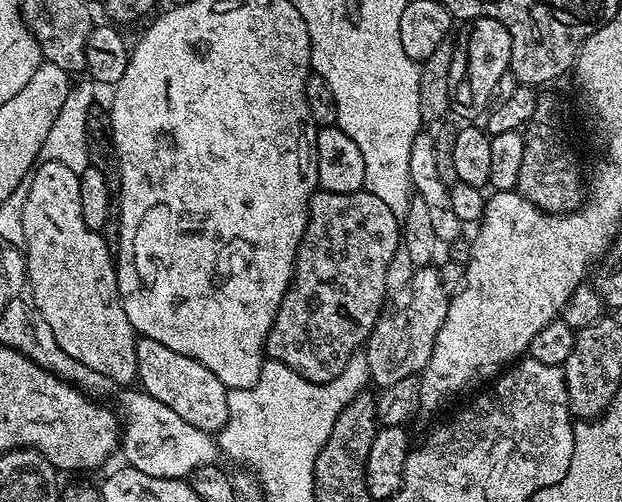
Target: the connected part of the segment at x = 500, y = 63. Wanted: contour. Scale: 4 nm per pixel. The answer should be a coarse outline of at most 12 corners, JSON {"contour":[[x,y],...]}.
{"contour":[[492,17],[452,39],[450,111],[474,121],[510,70],[512,37]]}

